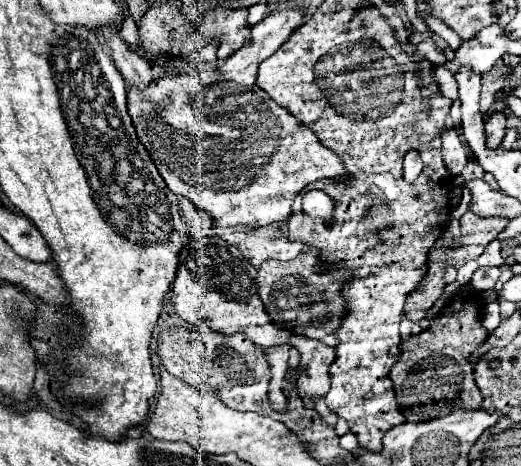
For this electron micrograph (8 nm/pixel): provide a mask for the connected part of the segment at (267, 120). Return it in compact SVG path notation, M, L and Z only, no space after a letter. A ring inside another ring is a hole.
M168 76L168 78L162 78L162 80L156 80L152 82L146 90L136 90L134 86L128 88L128 112L132 116L132 122L134 122L134 128L136 128L136 134L140 138L140 142L146 146L146 150L150 152L152 160L156 162L156 168L158 172L162 174L162 178L166 180L168 188L178 196L186 196L190 198L196 208L208 212L212 216L212 220L216 222L216 226L220 228L228 228L228 226L248 226L248 228L260 228L260 226L268 226L272 222L286 222L294 210L292 210L292 202L294 198L310 184L310 182L316 182L316 180L322 180L322 178L334 178L334 180L342 180L342 178L348 178L348 170L344 168L342 160L332 152L328 150L326 146L322 146L316 138L316 134L302 126L286 108L280 108L276 102L272 102L268 98L266 92L258 90L246 90L242 86L236 86L232 82L218 82L218 84L206 84L206 88L200 88L198 86L198 78L194 76Z

